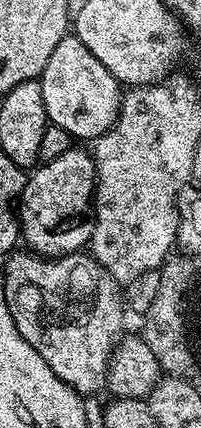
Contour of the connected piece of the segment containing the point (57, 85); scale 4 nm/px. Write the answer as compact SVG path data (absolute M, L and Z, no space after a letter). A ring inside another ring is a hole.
M65 34L63 41L55 45L39 82L50 124L59 129L67 129L74 140L96 141L117 120L123 94L122 84L117 82L103 61L99 61L99 57L95 57L95 53L91 53L91 49L87 49L87 45L77 39L76 34Z

